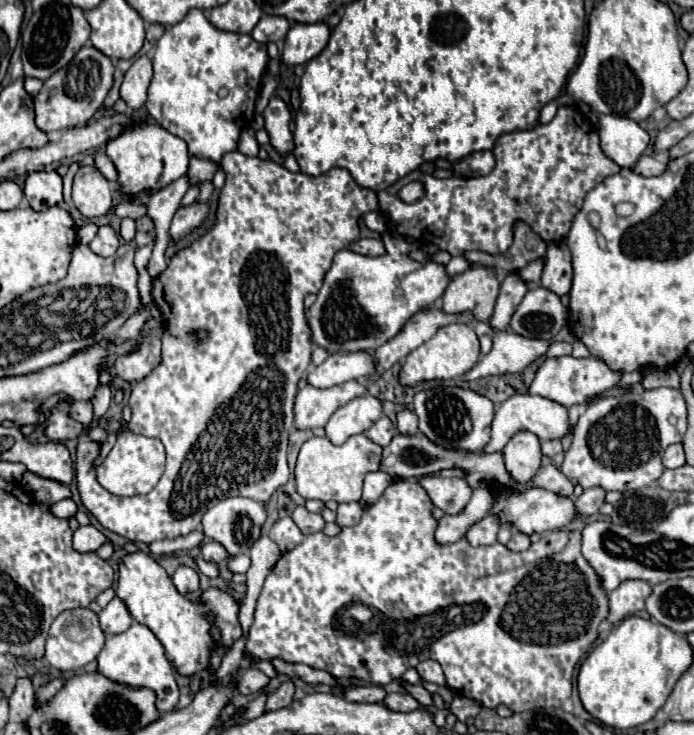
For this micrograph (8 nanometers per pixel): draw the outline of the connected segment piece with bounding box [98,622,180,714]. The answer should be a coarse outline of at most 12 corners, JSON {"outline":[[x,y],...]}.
{"outline":[[144,624],[110,636],[98,672],[152,688],[162,714],[174,710],[174,670]]}

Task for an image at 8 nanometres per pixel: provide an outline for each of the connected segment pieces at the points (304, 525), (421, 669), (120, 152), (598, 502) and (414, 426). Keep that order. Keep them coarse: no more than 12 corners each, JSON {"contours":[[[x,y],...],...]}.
{"contours":[[[304,506],[294,510],[292,520],[304,536],[324,530],[320,514]],[[424,660],[416,666],[424,682],[446,684],[440,664]],[[134,120],[106,144],[126,196],[158,192],[188,168],[186,142]],[[584,490],[574,498],[576,516],[586,518],[598,512],[606,492]],[[412,410],[398,414],[400,434],[418,434],[418,416]]]}

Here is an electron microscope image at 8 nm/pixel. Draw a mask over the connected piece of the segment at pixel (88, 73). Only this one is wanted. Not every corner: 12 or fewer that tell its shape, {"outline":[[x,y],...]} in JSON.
{"outline":[[84,46],[34,98],[46,134],[86,126],[110,92],[110,58]]}

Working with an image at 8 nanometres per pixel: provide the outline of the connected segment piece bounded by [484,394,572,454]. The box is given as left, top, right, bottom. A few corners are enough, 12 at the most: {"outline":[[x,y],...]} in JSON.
{"outline":[[514,394],[494,414],[484,452],[500,452],[520,430],[538,440],[572,434],[568,410]]}

